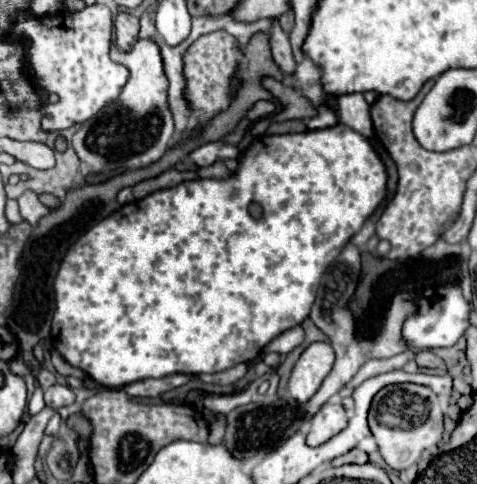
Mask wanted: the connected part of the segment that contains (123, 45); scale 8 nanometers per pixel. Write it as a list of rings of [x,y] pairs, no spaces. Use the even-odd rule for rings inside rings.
[[[121,12],[115,18],[115,42],[117,42],[117,46],[121,50],[129,50],[135,44],[137,34],[139,34],[139,18],[135,18],[127,12]]]

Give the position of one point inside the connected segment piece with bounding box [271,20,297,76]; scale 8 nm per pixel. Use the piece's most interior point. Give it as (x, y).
(280, 46)

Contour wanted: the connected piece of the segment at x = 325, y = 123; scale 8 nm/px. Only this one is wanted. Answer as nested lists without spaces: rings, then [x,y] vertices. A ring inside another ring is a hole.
[[[323,104],[323,106],[319,108],[319,114],[307,122],[307,128],[309,128],[309,130],[319,130],[319,128],[335,126],[335,124],[337,124],[337,116],[335,116],[333,108],[327,106],[327,104]]]

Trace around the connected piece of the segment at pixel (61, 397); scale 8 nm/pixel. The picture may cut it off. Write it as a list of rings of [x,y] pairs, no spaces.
[[[65,386],[65,388],[47,388],[45,390],[45,404],[59,410],[61,406],[69,406],[75,402],[75,394],[72,388]]]

